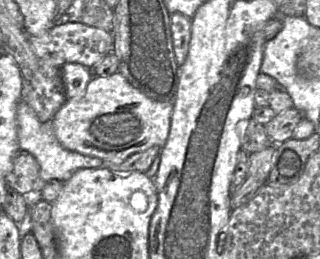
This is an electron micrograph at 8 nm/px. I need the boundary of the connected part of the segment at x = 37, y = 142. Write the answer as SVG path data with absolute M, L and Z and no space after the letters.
M20 101L18 104L16 122L20 149L31 153L40 165L39 177L37 178L32 190L26 194L22 194L29 208L43 199L42 189L47 181L58 179L65 182L79 169L100 168L103 166L103 160L101 158L84 155L63 147L55 137L52 119L48 121L40 121L34 110L24 101Z

